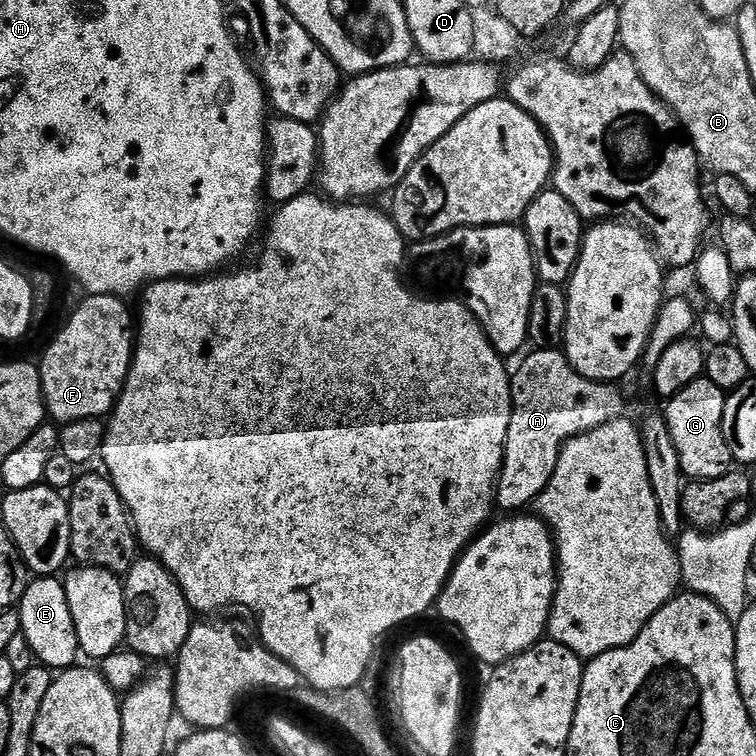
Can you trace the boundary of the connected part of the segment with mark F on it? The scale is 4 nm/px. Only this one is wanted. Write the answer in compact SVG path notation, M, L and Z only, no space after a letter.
M89 295L84 299L88 300L77 306L76 313L65 322L64 329L45 350L44 361L38 364L44 407L47 415L60 424L107 417L116 407L120 391L124 388L124 379L128 377L128 368L132 365L134 316L128 313L125 301L118 296Z

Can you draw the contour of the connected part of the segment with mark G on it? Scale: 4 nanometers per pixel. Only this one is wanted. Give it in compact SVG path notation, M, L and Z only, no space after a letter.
M701 378L690 386L686 386L677 396L673 396L667 401L666 419L670 438L674 438L674 450L678 450L678 462L689 481L722 478L722 474L726 474L733 467L732 452L728 449L728 443L724 437L725 399L726 393L721 388L714 386L714 382Z

